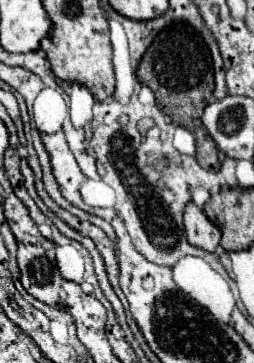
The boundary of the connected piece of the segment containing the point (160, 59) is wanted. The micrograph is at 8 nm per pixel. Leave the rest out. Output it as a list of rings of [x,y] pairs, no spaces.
[[[168,24],[158,32],[156,40],[142,56],[136,76],[142,84],[152,88],[152,92],[156,94],[156,104],[172,118],[174,124],[194,132],[198,164],[206,170],[218,170],[220,158],[216,142],[212,140],[212,136],[208,136],[208,130],[200,120],[202,110],[214,100],[212,54],[204,36],[200,36],[200,32],[192,32],[192,28],[184,28],[184,24]]]

